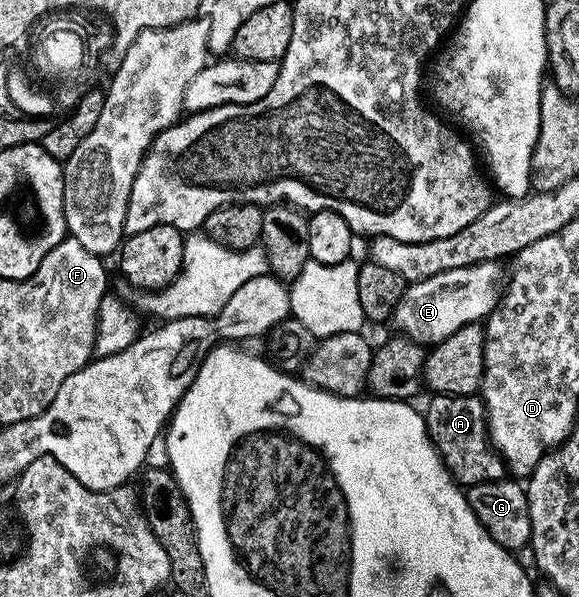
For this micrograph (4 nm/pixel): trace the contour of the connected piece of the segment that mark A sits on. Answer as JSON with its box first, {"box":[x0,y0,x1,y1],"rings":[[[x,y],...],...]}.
{"box":[424,394,504,488],"rings":[[[436,394],[424,409],[430,443],[438,449],[451,478],[463,488],[504,478],[502,458],[490,445],[486,425],[486,408],[478,394]]]}

